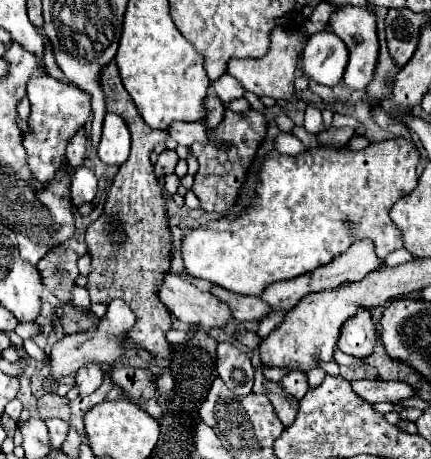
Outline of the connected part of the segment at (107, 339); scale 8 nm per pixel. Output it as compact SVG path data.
M114 298L110 304L108 304L108 312L98 318L96 326L92 326L88 332L78 332L78 334L72 334L72 336L64 336L62 340L58 340L50 352L50 368L52 368L52 378L58 378L58 376L68 376L68 374L74 374L80 366L84 364L100 364L104 370L108 370L116 360L120 360L126 352L126 334L128 330L134 326L136 322L136 316L134 312L130 310L130 306L126 306L124 300L118 300Z

